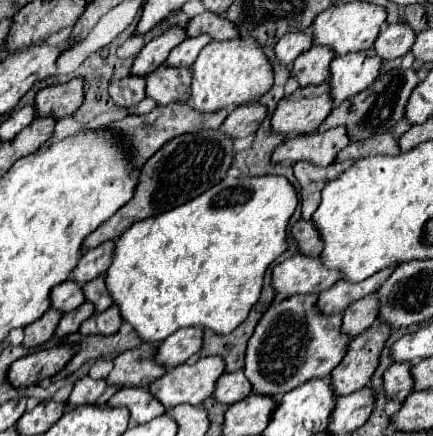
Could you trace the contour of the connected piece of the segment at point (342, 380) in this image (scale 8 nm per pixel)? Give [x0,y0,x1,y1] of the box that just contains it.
[330,322,388,396]

